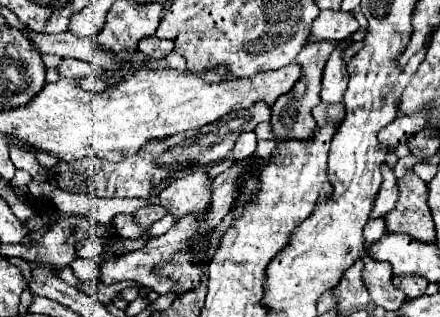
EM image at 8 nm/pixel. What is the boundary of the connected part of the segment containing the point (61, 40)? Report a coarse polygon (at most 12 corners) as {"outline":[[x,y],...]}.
{"outline":[[28,34],[40,54],[86,60],[114,70],[112,54],[96,50],[92,38]]}

